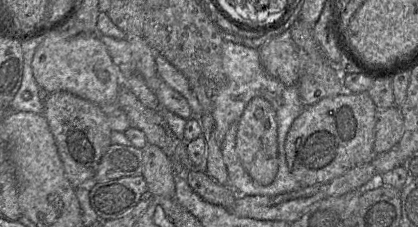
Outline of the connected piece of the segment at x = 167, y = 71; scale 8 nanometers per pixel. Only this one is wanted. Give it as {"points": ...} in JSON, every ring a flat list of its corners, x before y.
{"points":[[157,55,155,62,158,75,162,81,187,99,193,114,191,118,199,119,203,110,194,91,190,87,188,79,162,55]]}

